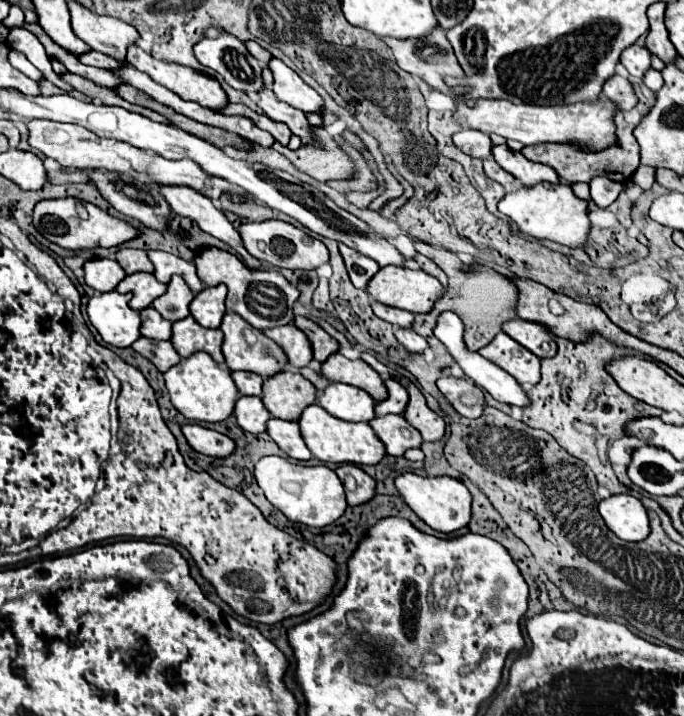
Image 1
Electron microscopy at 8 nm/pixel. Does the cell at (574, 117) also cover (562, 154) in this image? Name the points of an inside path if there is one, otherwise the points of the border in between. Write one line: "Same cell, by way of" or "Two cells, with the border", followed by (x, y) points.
Two cells, with the border (524, 146), (539, 143), (563, 144), (564, 142), (573, 142), (586, 150), (603, 150), (615, 142), (616, 127), (613, 115), (617, 109)

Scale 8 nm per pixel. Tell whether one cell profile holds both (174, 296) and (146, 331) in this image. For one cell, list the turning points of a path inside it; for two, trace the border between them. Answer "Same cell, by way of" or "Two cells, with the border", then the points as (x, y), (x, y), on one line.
Two cells, with the border (152, 306), (165, 319), (167, 319), (167, 321), (170, 321), (172, 324)

